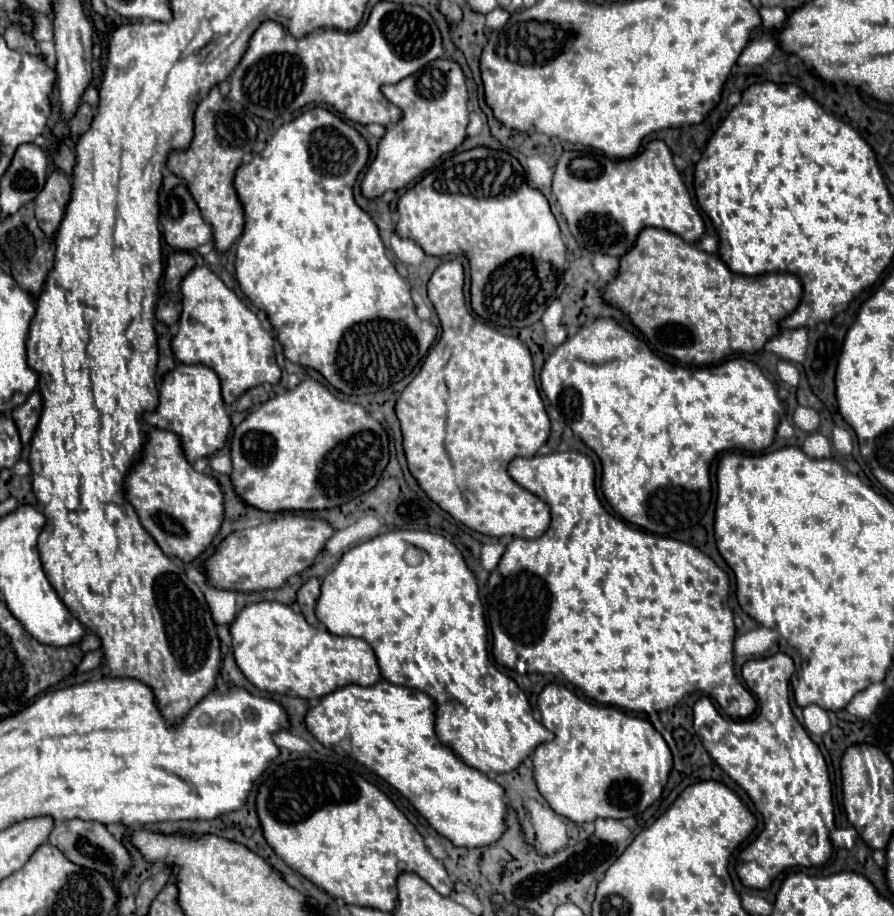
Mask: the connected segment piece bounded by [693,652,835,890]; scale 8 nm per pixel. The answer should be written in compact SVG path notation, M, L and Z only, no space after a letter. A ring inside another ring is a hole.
M781 652L767 658L753 658L743 664L742 680L755 696L759 696L759 714L755 716L755 720L733 722L731 718L725 718L707 696L701 696L693 706L693 726L697 736L701 738L701 744L705 746L709 756L749 794L755 808L763 816L763 830L747 848L741 850L735 862L735 872L741 882L749 888L759 890L767 888L771 880L785 868L819 866L827 862L833 852L829 832L835 828L835 821L827 764L817 744L809 738L805 728L791 712L789 680L793 672L793 660Z

